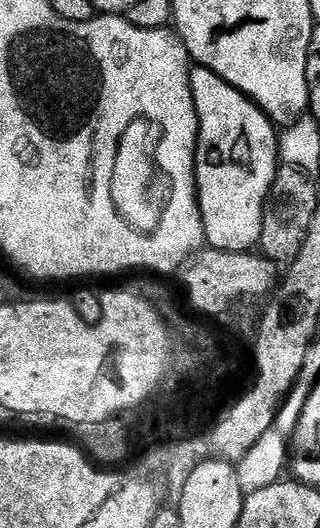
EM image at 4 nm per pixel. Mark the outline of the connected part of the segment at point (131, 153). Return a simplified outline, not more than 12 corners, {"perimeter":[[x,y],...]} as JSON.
{"perimeter":[[147,118],[123,132],[111,198],[126,225],[151,233],[156,137]]}

